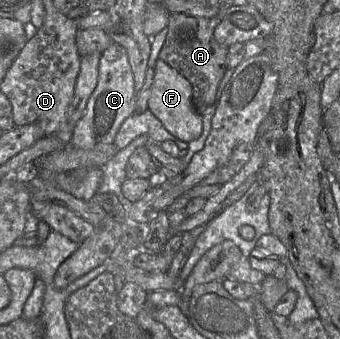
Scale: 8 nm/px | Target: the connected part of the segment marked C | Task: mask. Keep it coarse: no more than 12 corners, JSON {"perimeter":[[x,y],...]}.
{"perimeter":[[127,51],[102,53],[97,86],[70,145],[114,144],[136,112]]}

